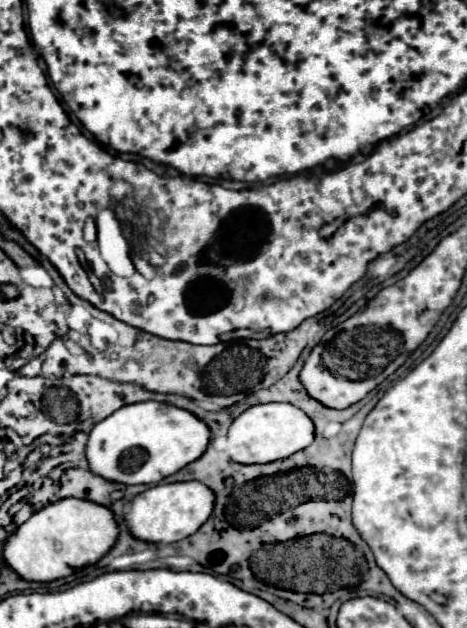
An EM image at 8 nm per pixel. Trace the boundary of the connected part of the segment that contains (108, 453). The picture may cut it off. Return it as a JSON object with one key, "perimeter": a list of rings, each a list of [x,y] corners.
{"perimeter":[[[142,401],[124,405],[94,425],[86,443],[86,459],[90,471],[102,479],[124,485],[152,485],[196,461],[206,451],[208,443],[208,425],[190,411],[166,403]]]}

